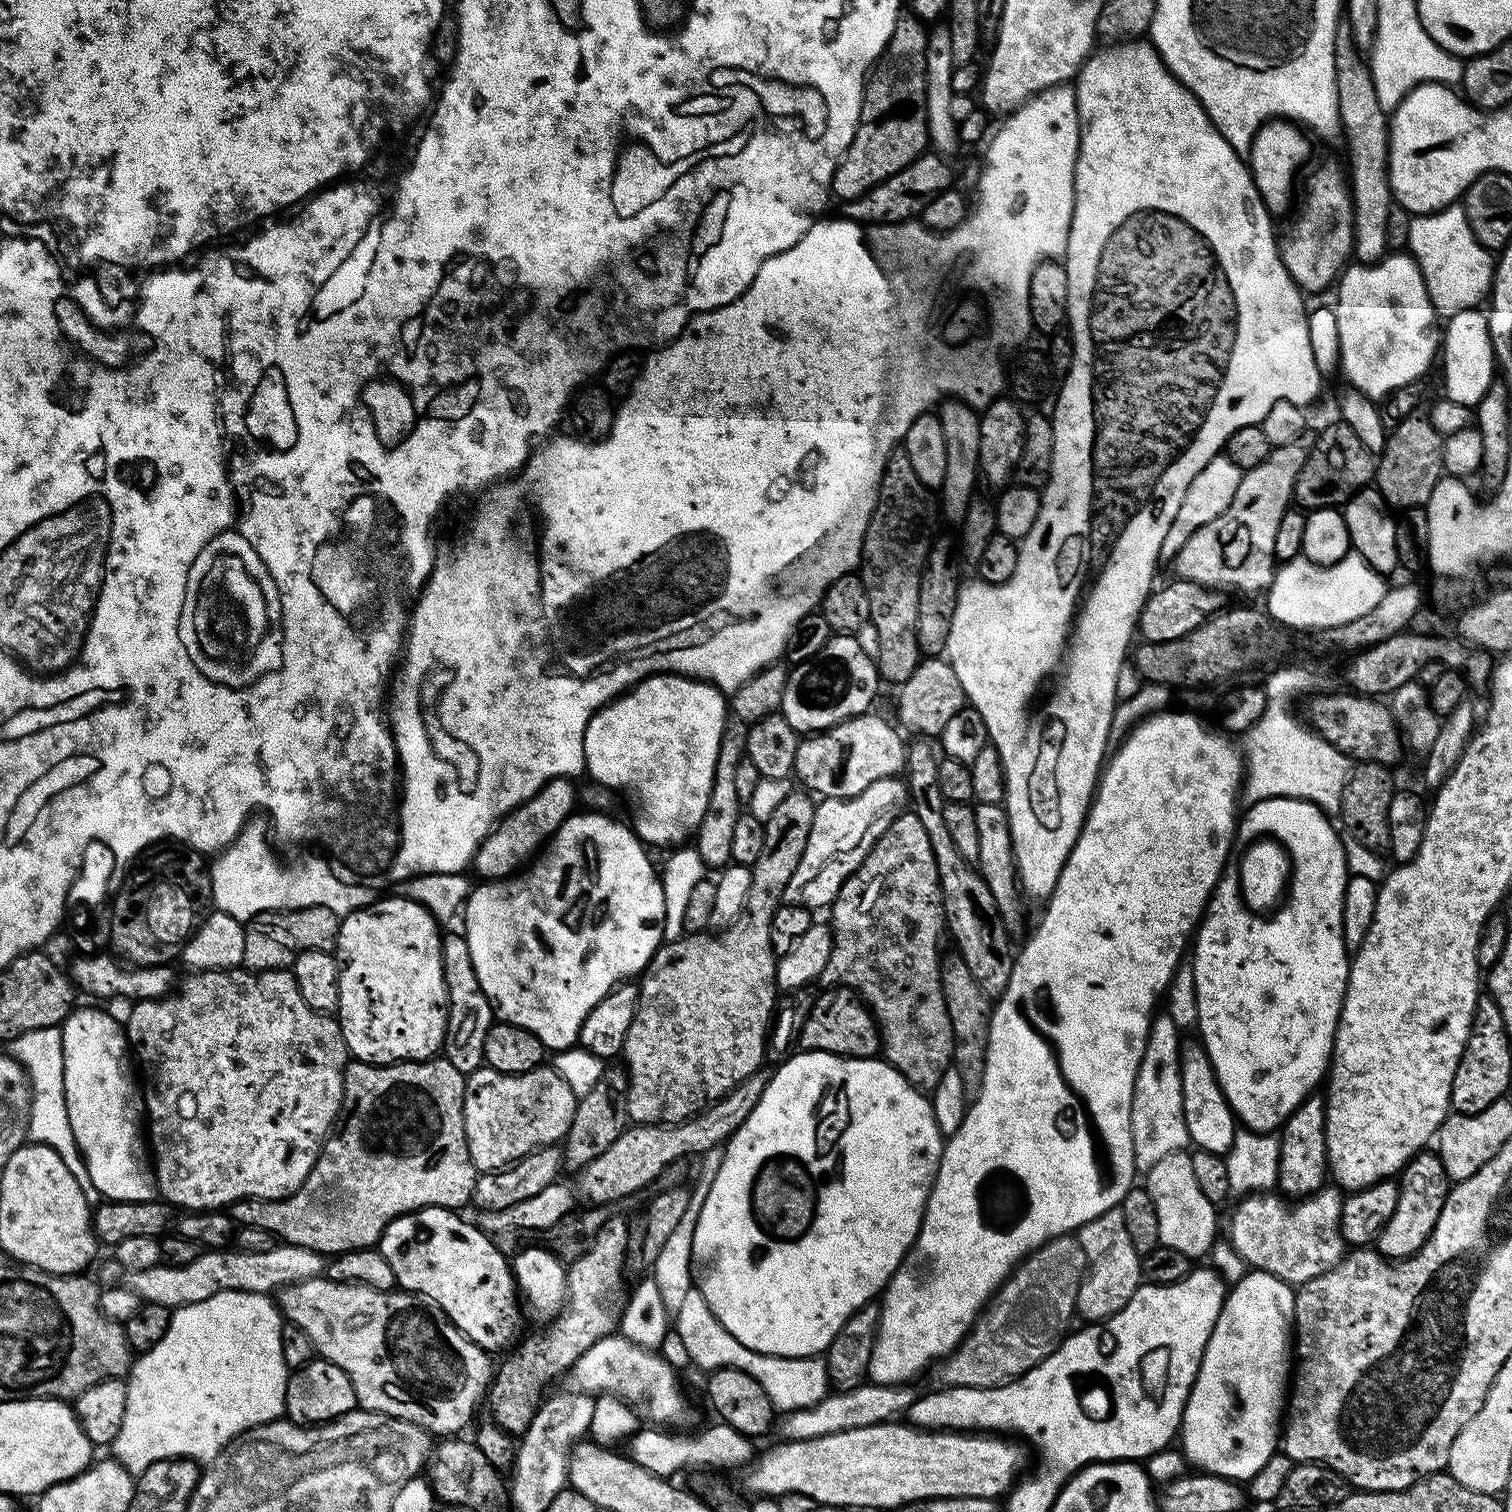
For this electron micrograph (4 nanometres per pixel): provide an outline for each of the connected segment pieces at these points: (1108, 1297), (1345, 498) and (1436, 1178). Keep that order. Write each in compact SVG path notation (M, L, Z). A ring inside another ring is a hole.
M1119 1206L1098 1214L1098 1218L1082 1225L1078 1229L1078 1237L1086 1252L1088 1267L1077 1290L1075 1311L1084 1315L1085 1321L1103 1322L1118 1310L1122 1310L1122 1306L1130 1302L1130 1298L1140 1287L1142 1256L1136 1251L1134 1242L1130 1242L1126 1218L1122 1218Z
M1345 422L1338 424L1328 424L1320 432L1320 437L1315 437L1314 443L1308 453L1306 462L1296 479L1296 485L1292 491L1295 503L1301 504L1304 510L1313 510L1320 508L1339 509L1348 503L1357 492L1369 487L1373 483L1376 474L1376 460L1374 456L1362 444L1359 435L1351 429Z
M1421 1150L1399 1173L1398 1187L1393 1216L1385 1222L1378 1235L1378 1251L1393 1260L1417 1255L1429 1243L1428 1239L1436 1232L1438 1214L1442 1214L1442 1206L1448 1197L1450 1181L1439 1155L1432 1150Z

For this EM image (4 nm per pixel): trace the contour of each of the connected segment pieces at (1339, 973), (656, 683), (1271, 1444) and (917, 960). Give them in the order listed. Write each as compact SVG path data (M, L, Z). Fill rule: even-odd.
M1271 796L1265 800L1257 800L1247 805L1248 813L1241 815L1238 820L1238 836L1245 842L1258 841L1261 838L1271 838L1283 845L1291 860L1290 887L1286 892L1286 899L1271 914L1257 914L1244 904L1240 895L1240 882L1235 875L1221 875L1220 881L1208 900L1203 917L1194 936L1196 953L1190 956L1194 986L1196 987L1196 1001L1198 1002L1198 1018L1196 1024L1200 1028L1199 1039L1202 1041L1204 1051L1216 1073L1216 1081L1220 1084L1224 1097L1231 1105L1235 1119L1251 1132L1272 1134L1283 1125L1285 1120L1298 1110L1303 1100L1308 1099L1317 1091L1316 1088L1325 1079L1333 1059L1333 1044L1335 1042L1336 1024L1339 1022L1340 1011L1343 1008L1344 993L1347 990L1348 974L1350 971L1350 951L1344 945L1343 938L1343 900L1350 877L1348 869L1348 856L1345 852L1344 841L1337 825L1331 824L1329 813L1323 812L1317 804L1309 800L1295 800L1285 796Z
M653 674L645 676L635 686L629 687L619 698L611 701L607 706L600 709L590 718L590 722L586 726L586 734L584 735L584 767L587 775L592 775L597 785L603 786L609 790L617 790L628 792L628 796L632 799L632 820L631 827L637 836L645 845L651 844L674 844L679 845L680 839L684 836L688 824L684 821L684 816L688 816L692 812L692 800L688 796L684 796L684 792L680 789L680 784L676 780L704 780L704 784L711 786L714 782L714 770L718 762L718 750L720 749L720 739L726 735L726 696L720 689L715 688L713 684L709 684L702 680L697 680L691 676L682 676L679 674ZM660 780L672 780L668 784L668 788L664 788L664 784Z
M1259 1270L1245 1271L1227 1289L1181 1420L1182 1454L1189 1463L1194 1462L1200 1467L1197 1469L1213 1476L1225 1476L1227 1480L1247 1482L1277 1451L1276 1435L1280 1432L1280 1424L1282 1428L1282 1409L1290 1388L1288 1356L1290 1360L1290 1337L1294 1332L1297 1299L1293 1285Z
M901 811L879 840L871 845L865 860L838 890L830 912L832 949L823 983L853 988L860 993L872 1010L880 1034L906 1034L900 1020L938 1020L946 1022L938 1026L938 1036L954 1036L940 977L940 939L945 939L946 925L938 866L934 862L934 850L930 850L930 837L915 812Z

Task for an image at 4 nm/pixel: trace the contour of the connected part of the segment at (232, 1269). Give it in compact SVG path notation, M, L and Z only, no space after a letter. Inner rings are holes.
M280 1244L263 1252L226 1252L218 1248L200 1253L188 1265L170 1267L163 1264L133 1271L127 1276L127 1287L143 1301L165 1305L170 1309L206 1300L220 1290L244 1290L248 1292L273 1293L286 1284L317 1277L319 1253L310 1248Z

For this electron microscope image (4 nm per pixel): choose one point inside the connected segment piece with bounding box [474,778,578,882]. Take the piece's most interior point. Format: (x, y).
(512, 843)

